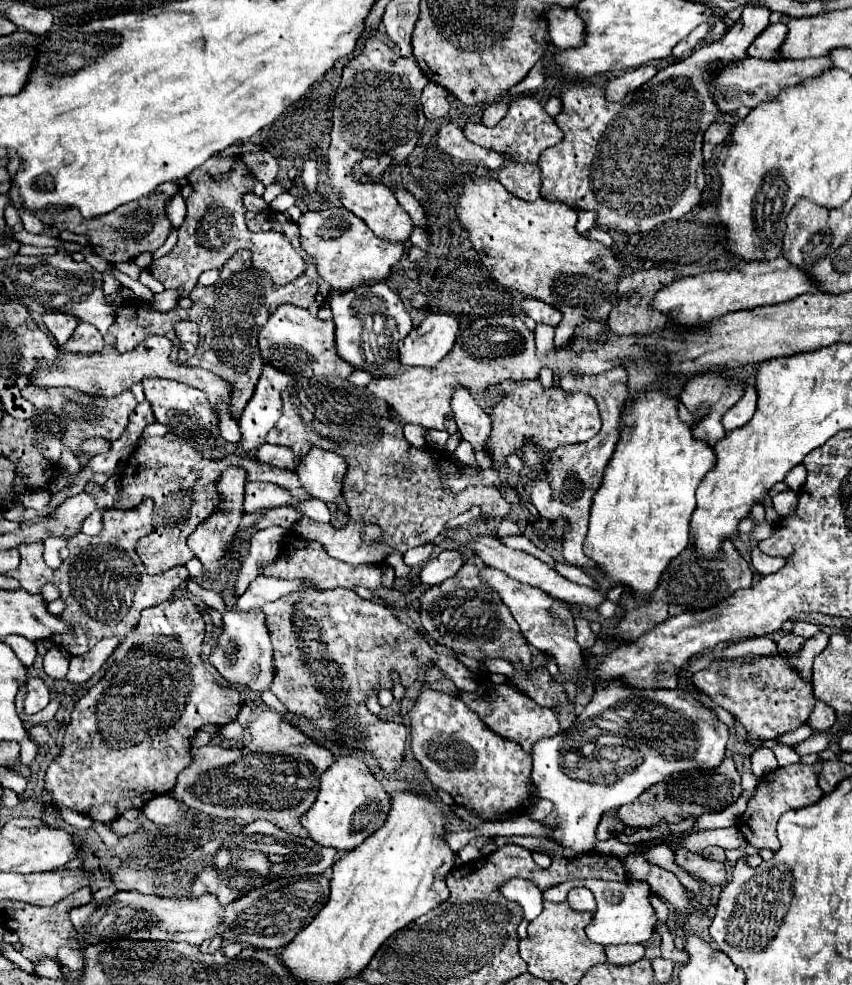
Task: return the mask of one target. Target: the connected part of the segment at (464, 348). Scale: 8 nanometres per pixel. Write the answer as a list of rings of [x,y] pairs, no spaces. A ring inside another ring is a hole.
[[[483,316],[461,332],[453,350],[435,368],[409,368],[401,376],[381,378],[369,382],[369,392],[389,406],[401,426],[417,424],[425,430],[445,430],[451,436],[457,432],[451,418],[451,394],[455,386],[471,388],[471,394],[483,396],[489,386],[501,380],[539,378],[543,362],[535,354],[531,330],[525,326],[523,316]]]

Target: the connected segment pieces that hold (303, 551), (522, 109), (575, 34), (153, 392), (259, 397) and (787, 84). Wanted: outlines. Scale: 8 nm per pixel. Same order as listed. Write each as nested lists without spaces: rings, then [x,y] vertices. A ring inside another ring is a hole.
[[[289,530],[287,534],[287,544],[283,546],[283,554],[279,554],[273,562],[261,566],[263,576],[273,576],[273,578],[283,578],[283,580],[293,580],[301,578],[309,584],[303,584],[299,590],[333,590],[339,586],[349,586],[349,590],[355,590],[357,586],[369,588],[369,590],[379,590],[383,588],[381,578],[383,578],[383,568],[381,566],[371,566],[371,564],[345,564],[327,554],[327,550],[319,542],[305,542],[303,536],[297,532]]]
[[[529,96],[515,100],[509,106],[507,116],[495,128],[487,128],[481,122],[467,122],[465,128],[463,128],[463,132],[467,134],[467,138],[471,142],[475,142],[483,148],[495,150],[495,152],[503,154],[507,160],[513,160],[513,162],[537,162],[545,148],[555,146],[563,138],[563,132],[557,128],[555,120],[551,116],[547,116],[545,110],[541,108],[541,104],[533,98],[529,98]]]
[[[551,4],[543,10],[547,22],[547,32],[555,48],[575,48],[583,42],[583,20],[577,16],[575,8],[565,8]]]
[[[145,378],[143,390],[145,390],[145,398],[149,400],[149,404],[153,408],[157,422],[165,424],[177,440],[191,442],[199,450],[207,448],[209,434],[213,428],[219,426],[219,418],[215,416],[215,410],[211,408],[207,396],[201,390],[191,388],[187,384],[179,384],[175,380],[159,380],[159,378]]]
[[[265,366],[263,374],[257,382],[255,394],[243,410],[239,420],[241,428],[241,452],[249,454],[255,452],[259,446],[265,444],[269,430],[281,416],[281,392],[291,384],[291,376],[275,370],[273,366]]]
[[[829,56],[807,58],[807,60],[775,60],[775,62],[747,58],[747,62],[739,62],[739,66],[731,66],[731,70],[723,70],[723,74],[715,78],[715,102],[721,112],[737,112],[741,106],[757,108],[761,102],[775,100],[781,90],[799,86],[807,78],[829,72],[831,68],[833,62]]]

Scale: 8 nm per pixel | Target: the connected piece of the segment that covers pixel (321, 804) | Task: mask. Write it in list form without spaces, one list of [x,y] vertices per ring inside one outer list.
[[[337,758],[323,772],[317,800],[311,810],[301,816],[301,826],[319,846],[331,846],[339,852],[351,852],[383,826],[389,806],[389,794],[361,760]]]

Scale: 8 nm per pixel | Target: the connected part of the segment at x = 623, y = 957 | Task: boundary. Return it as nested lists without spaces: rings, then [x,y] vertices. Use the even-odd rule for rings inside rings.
[[[605,946],[605,956],[607,962],[617,964],[617,966],[625,966],[625,964],[633,964],[637,960],[643,958],[643,946]]]

